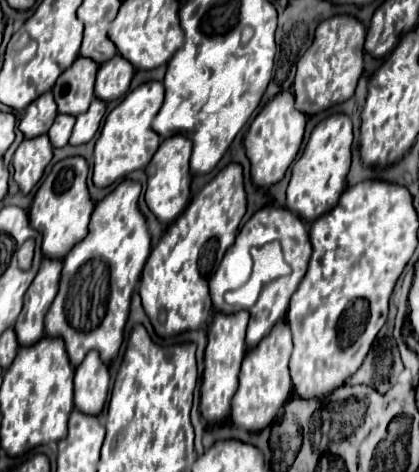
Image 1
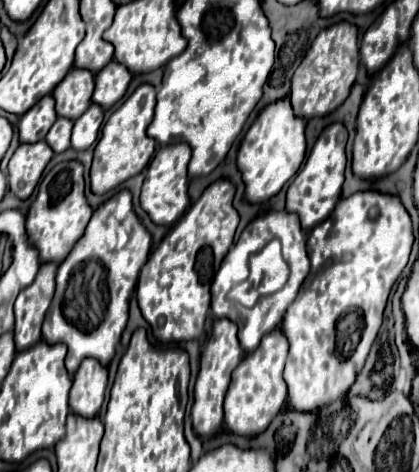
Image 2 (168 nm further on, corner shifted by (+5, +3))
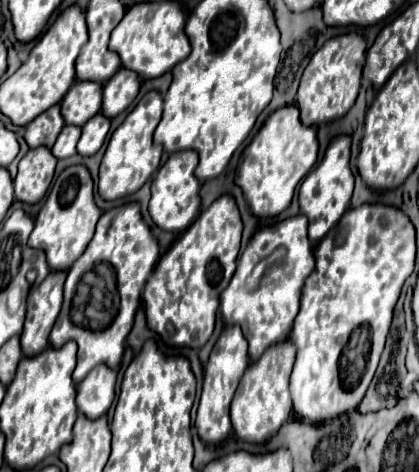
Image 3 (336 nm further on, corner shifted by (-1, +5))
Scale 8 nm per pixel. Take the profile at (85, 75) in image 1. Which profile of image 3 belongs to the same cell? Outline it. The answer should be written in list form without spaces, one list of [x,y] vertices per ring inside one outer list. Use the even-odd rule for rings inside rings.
[[[74,81],[74,85],[64,95],[62,117],[68,125],[82,127],[90,117],[100,113],[102,107],[102,85],[96,81]]]

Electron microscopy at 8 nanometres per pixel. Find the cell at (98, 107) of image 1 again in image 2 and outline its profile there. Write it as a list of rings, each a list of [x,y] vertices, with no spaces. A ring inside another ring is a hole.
[[[92,103],[86,111],[86,115],[82,115],[80,119],[74,121],[74,131],[72,131],[72,147],[76,151],[84,151],[88,149],[96,137],[98,137],[98,131],[100,131],[100,125],[102,125],[102,119],[104,119],[104,111],[100,105]]]

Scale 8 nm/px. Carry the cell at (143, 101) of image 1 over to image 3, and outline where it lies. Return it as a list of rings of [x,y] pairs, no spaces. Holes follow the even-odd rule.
[[[148,91],[138,105],[128,113],[124,123],[112,133],[106,153],[100,163],[100,183],[98,183],[98,195],[106,201],[120,199],[124,195],[130,195],[138,191],[152,173],[160,167],[162,159],[162,147],[156,147],[152,143],[152,133],[162,117],[162,95],[158,91]]]

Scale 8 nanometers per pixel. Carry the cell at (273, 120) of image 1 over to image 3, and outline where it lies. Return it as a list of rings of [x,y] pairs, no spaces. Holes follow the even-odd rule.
[[[296,105],[276,109],[262,129],[254,135],[250,145],[242,153],[242,165],[238,169],[236,183],[242,187],[244,197],[256,217],[274,217],[282,213],[294,195],[296,185],[310,173],[318,159],[316,129],[306,127],[300,121]]]

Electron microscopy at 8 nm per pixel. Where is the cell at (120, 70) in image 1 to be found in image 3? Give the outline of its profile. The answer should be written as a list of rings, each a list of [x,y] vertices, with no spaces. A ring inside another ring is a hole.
[[[120,67],[106,83],[104,83],[104,101],[102,113],[106,117],[116,117],[122,113],[138,95],[140,79],[130,69]]]

